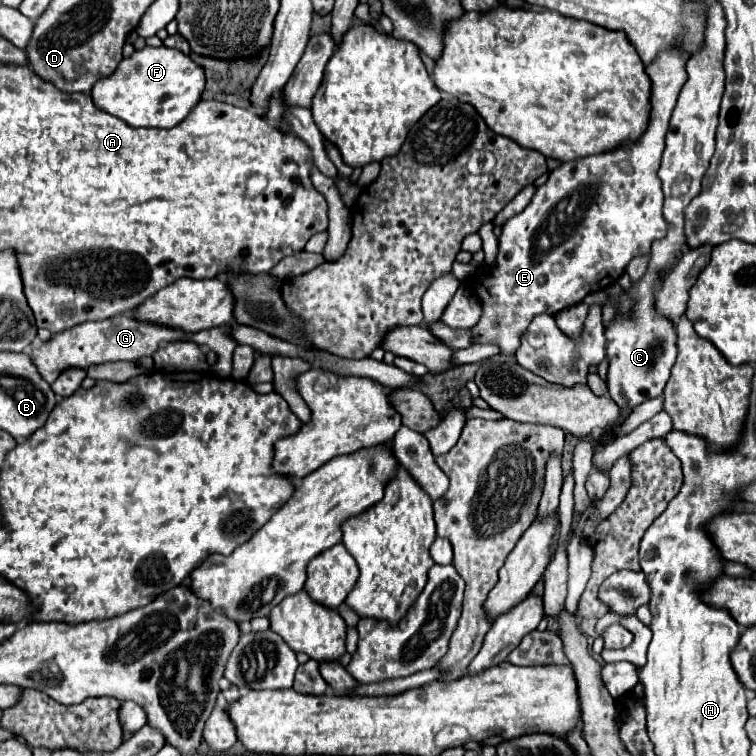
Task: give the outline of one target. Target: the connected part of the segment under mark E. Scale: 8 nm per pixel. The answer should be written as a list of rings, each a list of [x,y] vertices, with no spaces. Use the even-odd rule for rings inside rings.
[[[661,52],[661,56],[651,66],[647,66],[647,74],[653,82],[653,98],[651,122],[641,140],[627,142],[613,152],[585,156],[581,160],[557,166],[555,170],[551,170],[549,180],[537,188],[529,206],[503,224],[503,232],[499,236],[499,252],[493,268],[479,268],[477,274],[467,278],[467,282],[471,282],[469,288],[481,302],[483,310],[481,320],[471,328],[473,344],[495,344],[499,346],[501,354],[515,356],[521,344],[521,334],[537,314],[553,316],[563,308],[579,304],[587,294],[599,292],[605,286],[613,284],[623,274],[629,260],[649,254],[651,242],[667,234],[667,220],[663,216],[663,192],[657,170],[665,148],[669,118],[675,108],[677,94],[687,80],[685,60],[687,56],[681,52]],[[625,156],[627,162],[631,162],[631,170],[629,166],[623,168]]]

